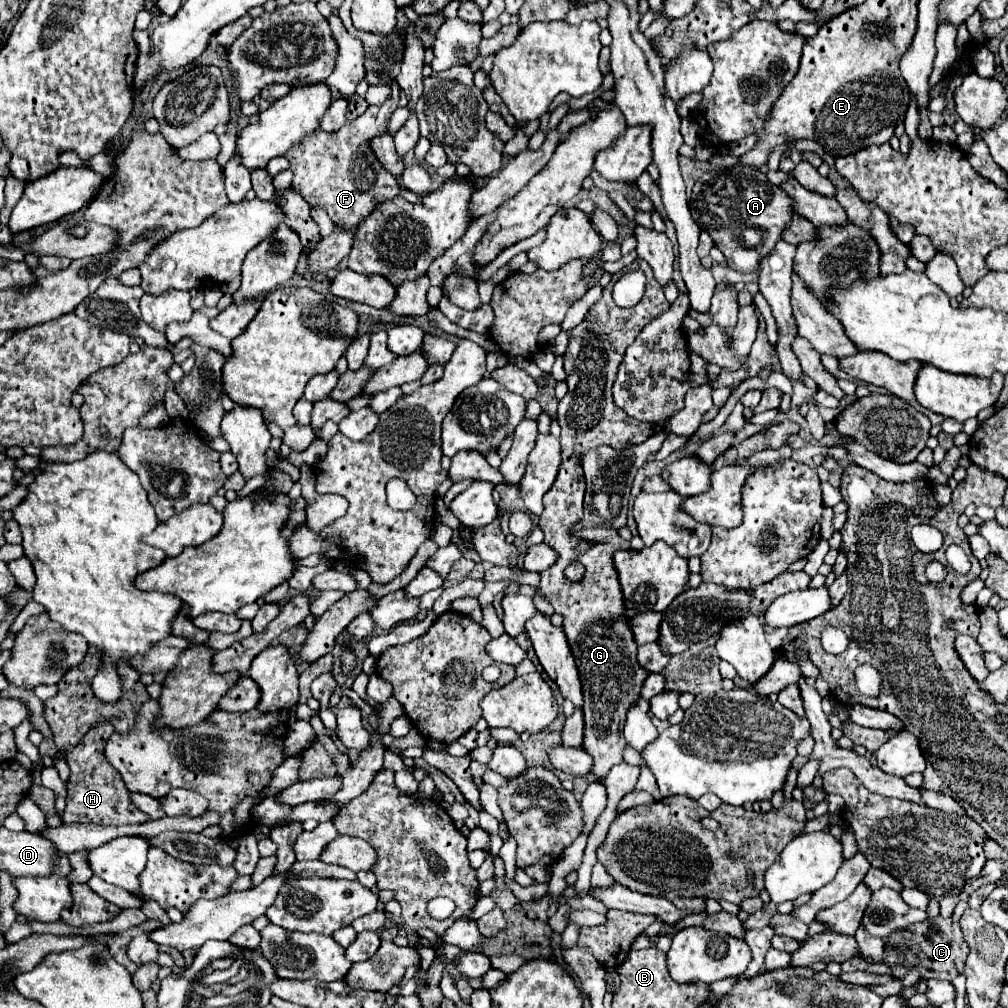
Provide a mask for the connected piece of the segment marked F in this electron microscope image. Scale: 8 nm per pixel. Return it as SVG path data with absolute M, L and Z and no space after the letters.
M398 84L392 88L392 96L388 102L378 106L368 106L368 110L346 124L338 132L316 130L310 138L306 138L300 146L294 146L286 158L290 162L290 170L294 172L292 188L310 204L322 208L338 228L352 230L376 204L384 200L392 200L398 194L398 180L372 156L368 148L368 140L386 134L392 112L398 108Z

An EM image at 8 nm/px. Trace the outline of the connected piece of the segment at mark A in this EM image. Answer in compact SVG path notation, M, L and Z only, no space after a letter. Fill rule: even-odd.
M740 164L732 168L722 170L710 170L704 172L700 180L694 184L692 200L690 200L692 218L696 224L710 232L714 244L724 252L724 256L730 262L730 268L738 272L756 272L760 266L760 260L772 252L774 244L782 240L784 228L792 222L792 216L796 214L792 210L792 198L780 188L770 184L764 172L758 168L744 168ZM746 228L758 228L764 234L764 240L760 246L746 248L740 240L742 232Z

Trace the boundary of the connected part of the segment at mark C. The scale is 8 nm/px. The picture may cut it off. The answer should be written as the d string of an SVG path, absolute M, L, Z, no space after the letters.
M942 916L928 918L920 924L912 924L912 928L906 928L906 930L892 934L892 938L888 938L888 942L910 944L910 950L906 956L896 956L892 952L884 952L884 960L888 964L904 964L908 968L912 968L916 964L920 968L922 978L926 978L926 980L930 980L930 978L954 980L954 976L964 970L964 962L968 956L968 944L962 938L960 926L956 922L952 922L950 918L942 918Z

